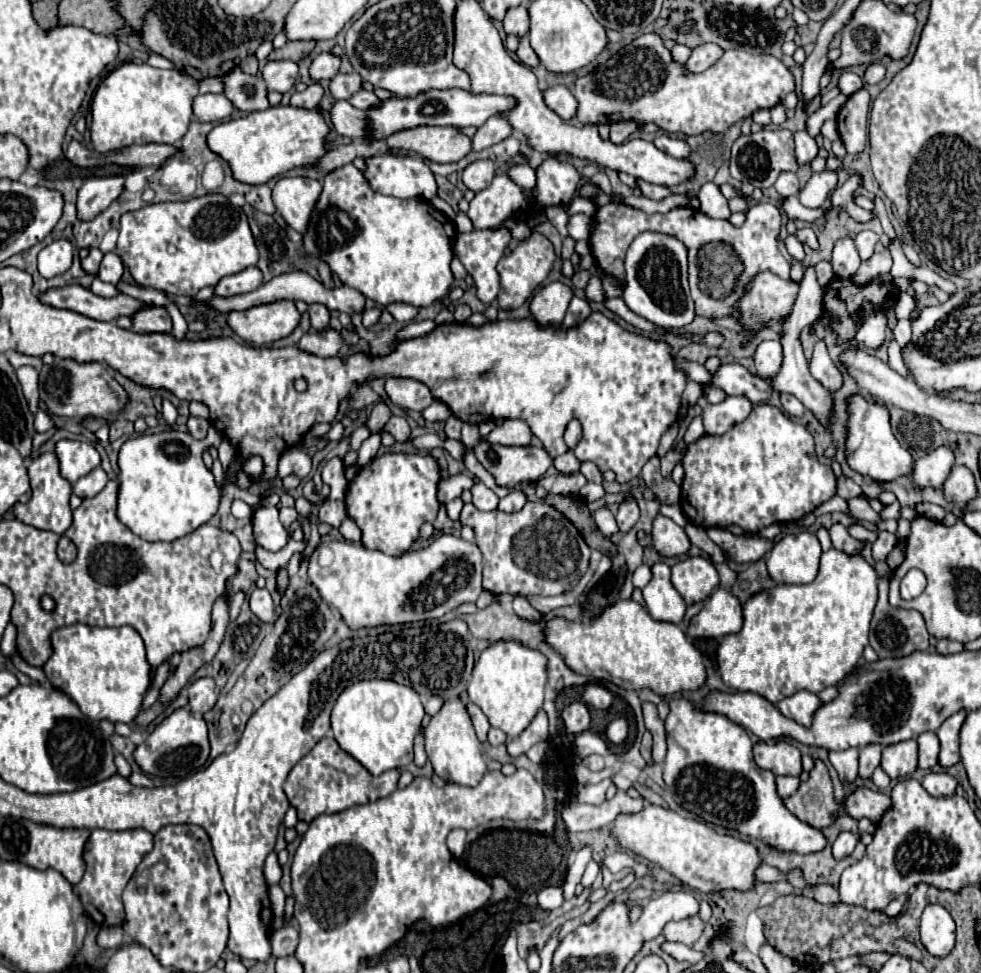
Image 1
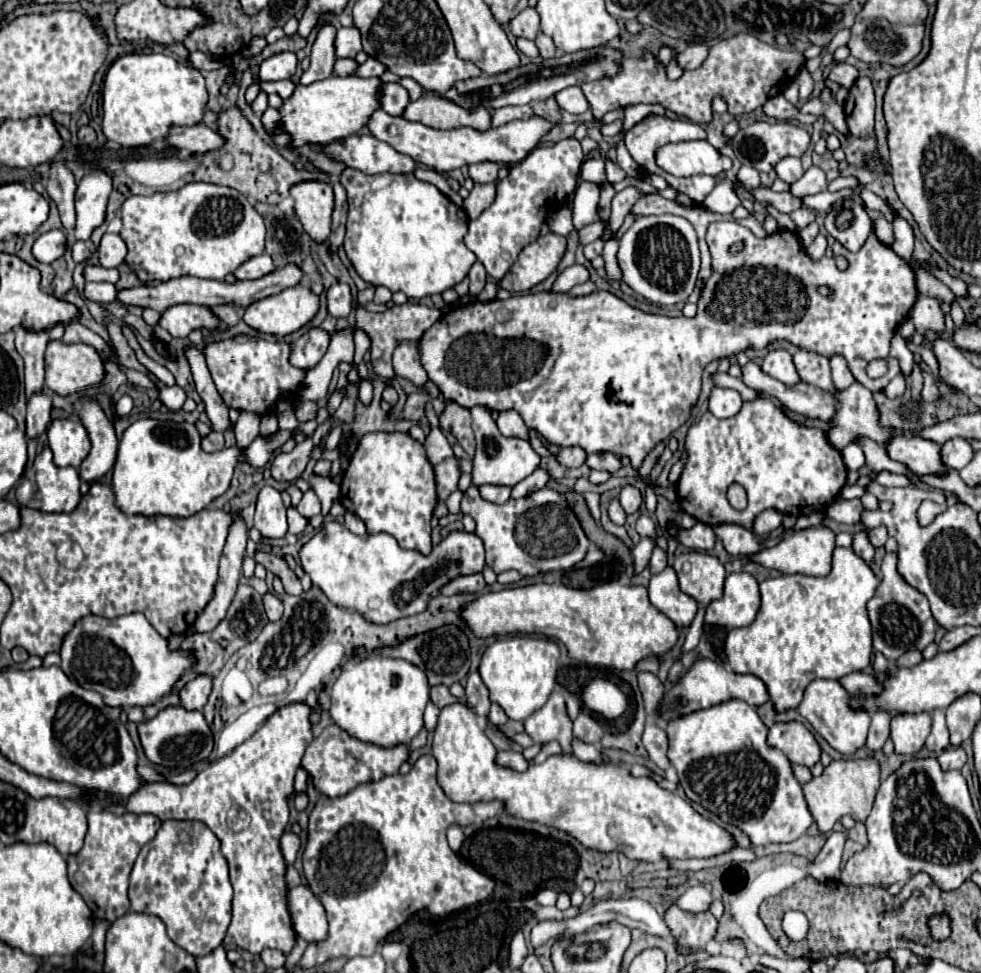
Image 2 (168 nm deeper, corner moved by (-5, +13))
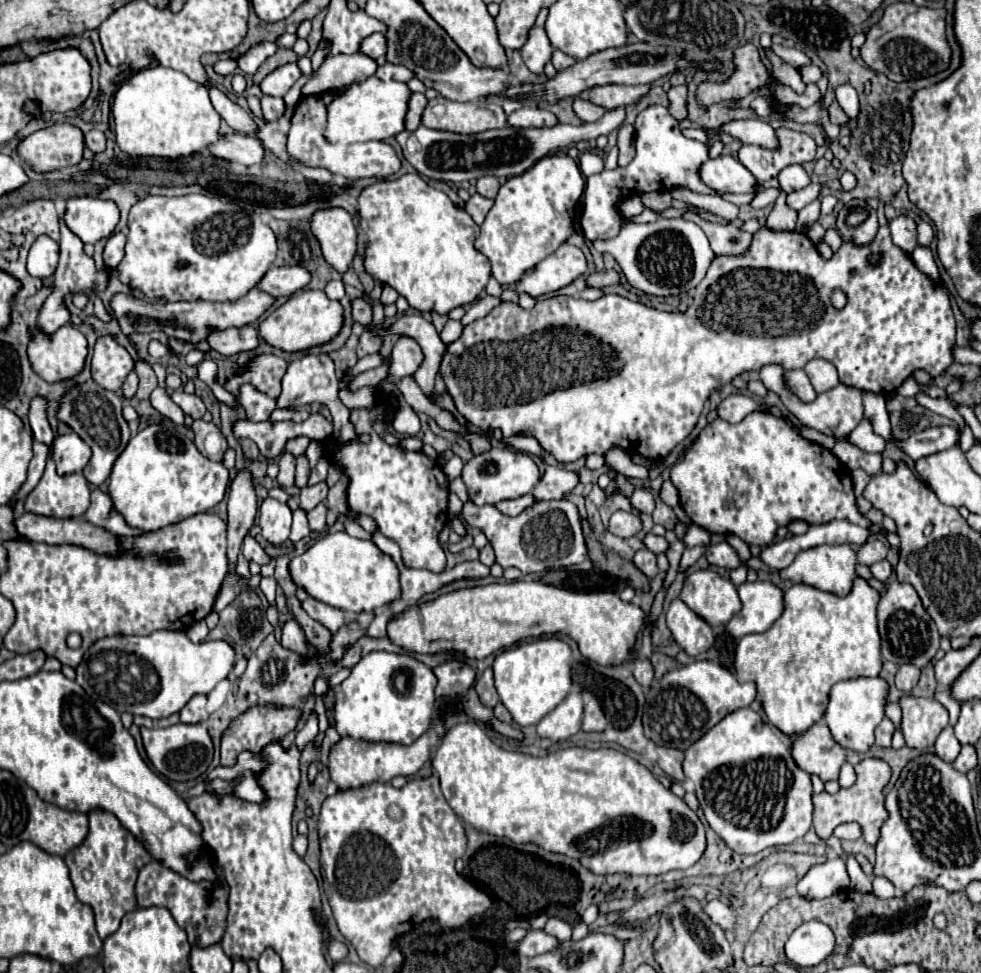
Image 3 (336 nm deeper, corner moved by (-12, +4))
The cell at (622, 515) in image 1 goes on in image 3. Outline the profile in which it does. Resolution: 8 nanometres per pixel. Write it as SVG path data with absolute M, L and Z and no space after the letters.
M636 488L634 494L630 496L630 504L642 514L652 514L654 510L654 498L646 488Z

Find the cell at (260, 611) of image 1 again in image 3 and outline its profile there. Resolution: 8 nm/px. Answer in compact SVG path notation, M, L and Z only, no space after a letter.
M294 618L286 620L284 626L282 626L282 646L288 648L288 650L294 650L294 652L300 652L300 654L306 654L306 646L304 646L304 634L298 626L298 622Z

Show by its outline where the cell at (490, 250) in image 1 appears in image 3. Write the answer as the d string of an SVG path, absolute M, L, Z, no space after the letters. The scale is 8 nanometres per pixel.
M564 152L544 156L528 172L508 178L480 226L482 232L474 244L490 260L492 274L500 286L514 286L526 270L550 256L572 234L572 216L578 198L584 194L584 184L586 180L578 162Z

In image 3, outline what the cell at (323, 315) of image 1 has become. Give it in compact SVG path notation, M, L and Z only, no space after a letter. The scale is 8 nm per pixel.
M354 298L352 300L352 318L354 322L362 324L362 326L368 326L372 322L372 310L370 310L370 304L364 302L362 298Z

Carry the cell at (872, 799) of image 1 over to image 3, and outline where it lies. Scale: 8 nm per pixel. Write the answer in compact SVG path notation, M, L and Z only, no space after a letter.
M864 758L860 760L856 766L856 782L850 788L840 788L836 794L814 794L812 802L814 802L814 830L816 834L826 840L832 836L832 830L838 824L844 822L858 822L864 834L864 840L868 844L876 844L878 840L878 828L880 824L886 820L886 808L884 808L884 788L890 782L892 770L888 768L888 764L884 764L884 760L878 758Z

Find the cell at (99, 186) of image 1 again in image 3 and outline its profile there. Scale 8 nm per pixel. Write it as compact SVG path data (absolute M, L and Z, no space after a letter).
M98 196L70 198L66 202L66 224L84 242L96 244L102 238L112 236L118 224L118 208L112 200Z

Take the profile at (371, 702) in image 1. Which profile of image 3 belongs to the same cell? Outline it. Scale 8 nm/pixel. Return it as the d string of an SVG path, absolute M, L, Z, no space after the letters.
M370 652L336 688L336 730L366 742L412 744L432 722L436 676L422 662L390 652Z

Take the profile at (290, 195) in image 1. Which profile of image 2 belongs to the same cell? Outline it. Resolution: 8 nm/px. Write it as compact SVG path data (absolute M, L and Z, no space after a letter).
M309 181L293 187L291 197L295 199L295 213L315 243L327 243L331 233L333 213L333 189L329 183Z

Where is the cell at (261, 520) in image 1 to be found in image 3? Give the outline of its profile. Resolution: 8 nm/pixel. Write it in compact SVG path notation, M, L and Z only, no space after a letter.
M266 498L260 506L260 518L258 524L262 528L262 536L274 544L280 546L290 536L290 524L292 524L292 510L288 504L280 504L274 498Z

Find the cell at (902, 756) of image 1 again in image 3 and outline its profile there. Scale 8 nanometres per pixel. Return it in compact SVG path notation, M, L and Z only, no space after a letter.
M902 694L900 708L902 708L900 732L904 734L908 748L916 750L930 748L938 738L938 734L948 726L946 708L934 698L914 698Z

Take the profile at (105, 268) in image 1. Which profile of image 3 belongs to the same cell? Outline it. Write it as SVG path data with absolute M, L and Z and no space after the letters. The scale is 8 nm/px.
M116 232L108 238L106 248L104 248L104 264L108 270L116 272L120 260L124 258L124 244L126 244L126 238L122 232Z

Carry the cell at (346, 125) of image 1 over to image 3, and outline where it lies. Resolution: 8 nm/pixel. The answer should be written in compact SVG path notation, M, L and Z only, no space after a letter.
M616 108L606 112L598 122L592 124L556 124L552 128L498 128L498 130L486 130L480 134L454 134L454 132L442 132L442 130L432 130L426 126L418 126L412 134L418 138L422 152L408 154L406 152L406 140L410 136L408 130L402 130L396 140L402 146L404 158L418 170L418 174L432 178L432 180L442 180L442 182L470 182L478 180L480 176L498 176L498 178L510 178L526 172L532 168L540 158L548 154L556 154L564 148L574 146L580 140L590 140L598 138L600 134L610 134L614 128L620 128L624 122L624 108Z

